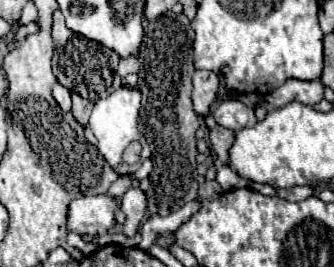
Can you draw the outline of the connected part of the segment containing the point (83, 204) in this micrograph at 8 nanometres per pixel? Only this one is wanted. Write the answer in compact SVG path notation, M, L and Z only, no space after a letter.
M107 195L73 199L67 213L67 231L77 235L105 235L115 225L113 211L117 207L117 201Z

